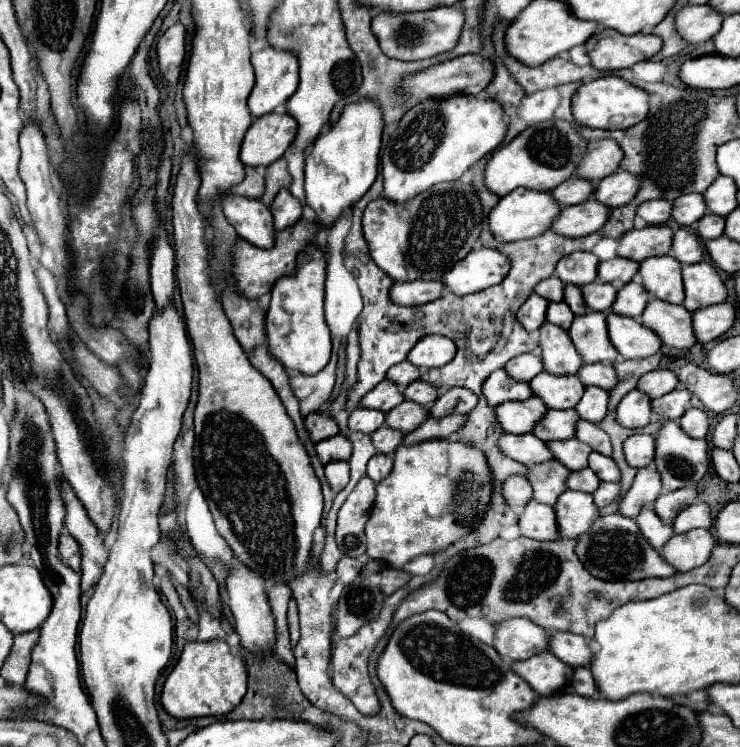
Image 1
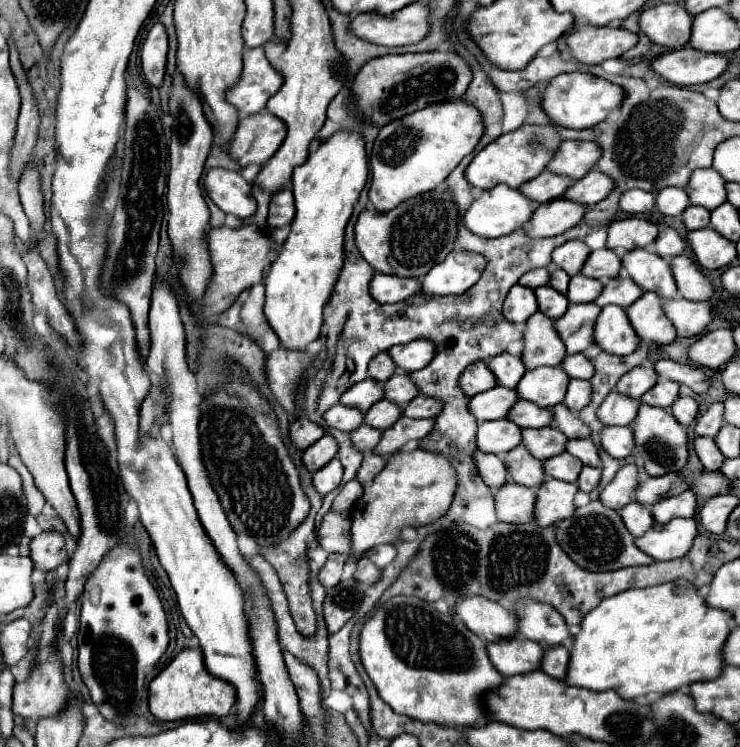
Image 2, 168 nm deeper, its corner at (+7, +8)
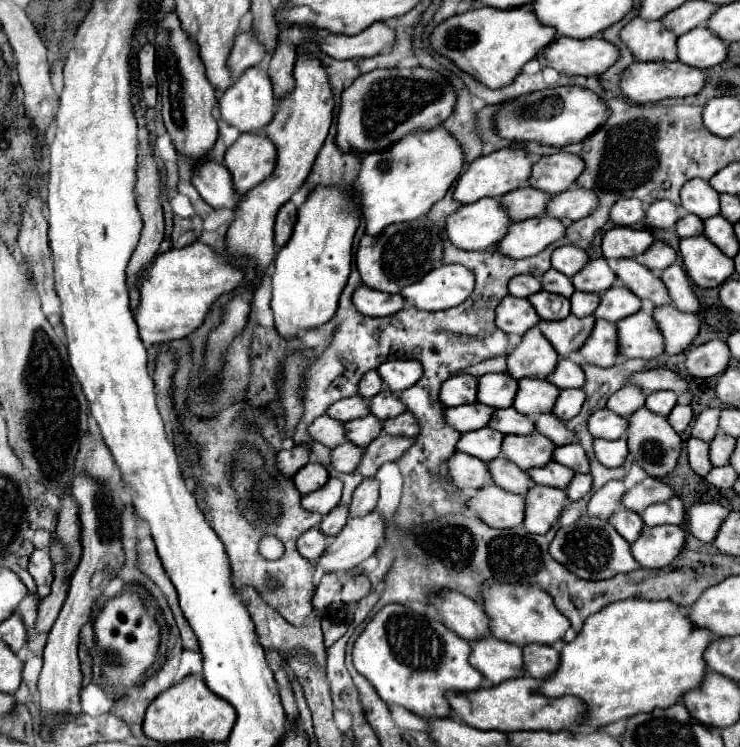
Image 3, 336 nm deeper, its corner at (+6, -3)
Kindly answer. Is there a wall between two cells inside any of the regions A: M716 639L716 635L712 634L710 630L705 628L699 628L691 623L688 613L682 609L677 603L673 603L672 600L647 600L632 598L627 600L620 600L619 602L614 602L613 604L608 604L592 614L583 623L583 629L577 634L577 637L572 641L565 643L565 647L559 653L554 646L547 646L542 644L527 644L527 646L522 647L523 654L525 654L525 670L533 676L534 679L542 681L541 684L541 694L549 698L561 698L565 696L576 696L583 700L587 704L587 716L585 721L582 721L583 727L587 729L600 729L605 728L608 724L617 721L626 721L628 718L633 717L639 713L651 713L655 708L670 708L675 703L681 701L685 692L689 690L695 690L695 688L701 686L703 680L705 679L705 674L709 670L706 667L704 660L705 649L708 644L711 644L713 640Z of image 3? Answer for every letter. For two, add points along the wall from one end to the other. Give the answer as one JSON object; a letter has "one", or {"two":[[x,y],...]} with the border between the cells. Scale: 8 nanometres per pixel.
{"A":{"two":[[560,653],[556,671],[542,681]]}}

